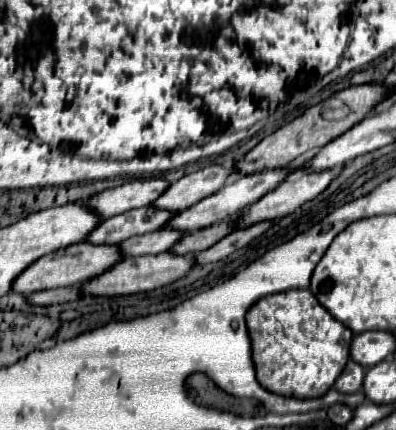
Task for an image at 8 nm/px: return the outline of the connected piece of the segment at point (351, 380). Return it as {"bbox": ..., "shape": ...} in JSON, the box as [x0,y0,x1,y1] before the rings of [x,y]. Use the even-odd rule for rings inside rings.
{"bbox":[333,360,365,394],"shape":[[[349,360],[347,366],[345,366],[345,370],[341,372],[341,376],[337,378],[337,382],[335,382],[333,388],[339,390],[339,392],[343,392],[343,394],[353,394],[353,392],[361,390],[363,378],[365,378],[363,366],[357,364],[357,362],[353,362],[353,360]]]}

